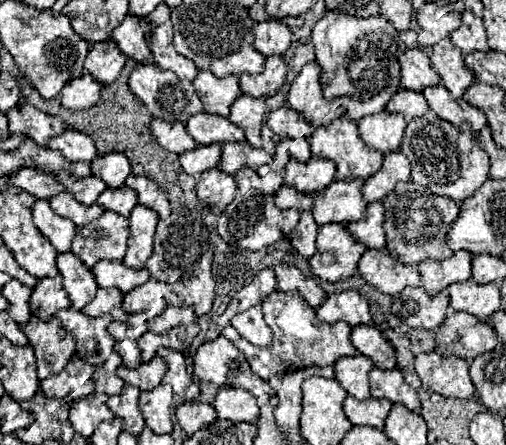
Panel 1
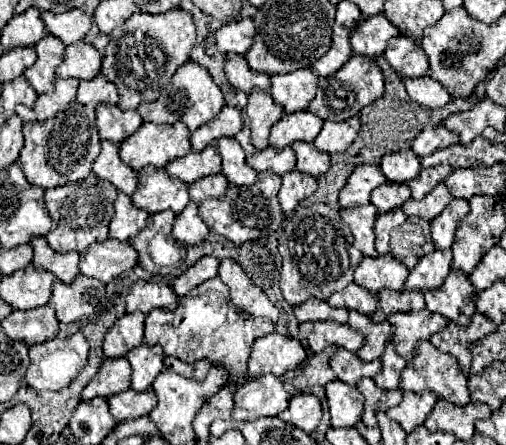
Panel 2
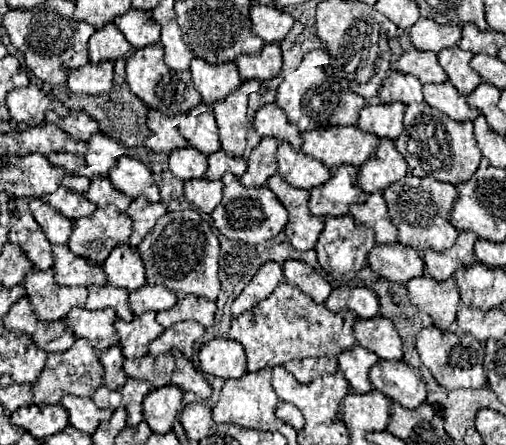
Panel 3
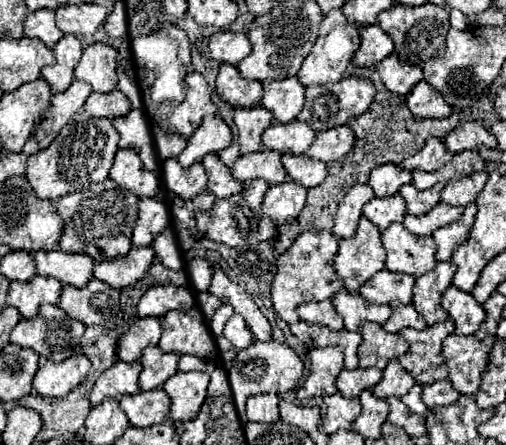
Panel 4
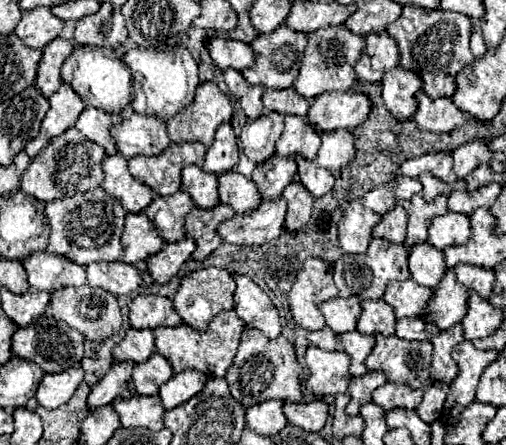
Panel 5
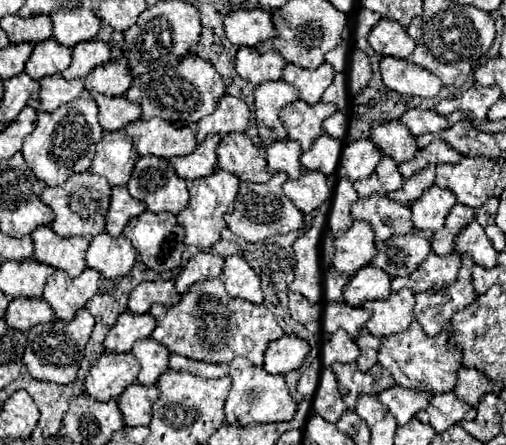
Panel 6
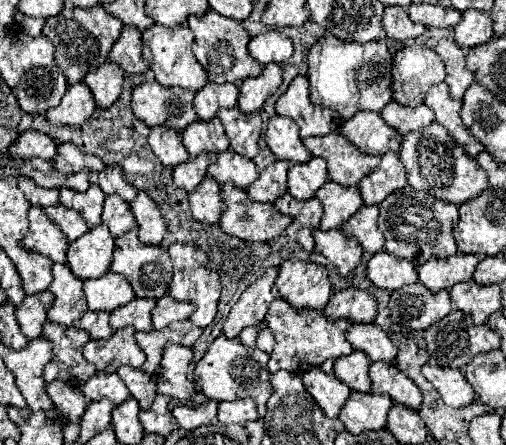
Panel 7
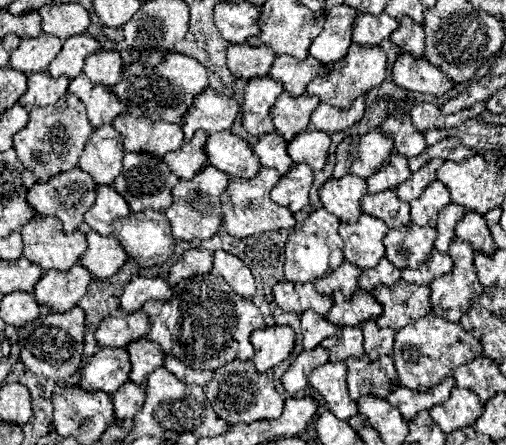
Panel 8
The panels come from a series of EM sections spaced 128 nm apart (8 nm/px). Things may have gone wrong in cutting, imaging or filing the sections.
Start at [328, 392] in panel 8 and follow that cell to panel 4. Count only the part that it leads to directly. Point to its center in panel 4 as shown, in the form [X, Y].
[341, 413]

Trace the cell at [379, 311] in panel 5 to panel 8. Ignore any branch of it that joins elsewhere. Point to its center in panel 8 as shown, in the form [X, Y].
[346, 280]

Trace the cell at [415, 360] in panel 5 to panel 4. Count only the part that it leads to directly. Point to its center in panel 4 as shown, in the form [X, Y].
[379, 348]

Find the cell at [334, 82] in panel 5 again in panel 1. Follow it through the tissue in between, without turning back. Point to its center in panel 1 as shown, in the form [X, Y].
[160, 41]

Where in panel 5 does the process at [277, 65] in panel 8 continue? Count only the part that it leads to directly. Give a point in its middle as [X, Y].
[285, 101]

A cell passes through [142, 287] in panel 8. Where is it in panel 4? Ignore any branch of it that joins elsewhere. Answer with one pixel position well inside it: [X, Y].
[160, 300]

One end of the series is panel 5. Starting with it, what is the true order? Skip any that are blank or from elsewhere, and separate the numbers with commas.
5, 7, 4, 1, 2, 3, 6, 8

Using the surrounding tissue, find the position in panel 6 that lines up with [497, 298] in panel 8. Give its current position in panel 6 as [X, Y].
[491, 294]

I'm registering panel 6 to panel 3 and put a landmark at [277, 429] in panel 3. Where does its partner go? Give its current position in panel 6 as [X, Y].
[231, 426]

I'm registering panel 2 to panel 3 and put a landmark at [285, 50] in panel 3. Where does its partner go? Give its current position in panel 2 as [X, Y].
[222, 58]

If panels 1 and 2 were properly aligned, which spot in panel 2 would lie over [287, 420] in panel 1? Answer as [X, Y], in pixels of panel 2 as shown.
[215, 415]

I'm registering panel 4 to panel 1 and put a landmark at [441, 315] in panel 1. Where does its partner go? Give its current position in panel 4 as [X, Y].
[66, 307]

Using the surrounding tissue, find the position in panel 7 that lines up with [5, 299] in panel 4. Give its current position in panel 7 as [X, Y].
[504, 300]

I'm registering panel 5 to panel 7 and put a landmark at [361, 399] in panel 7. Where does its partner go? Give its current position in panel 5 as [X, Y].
[144, 396]

